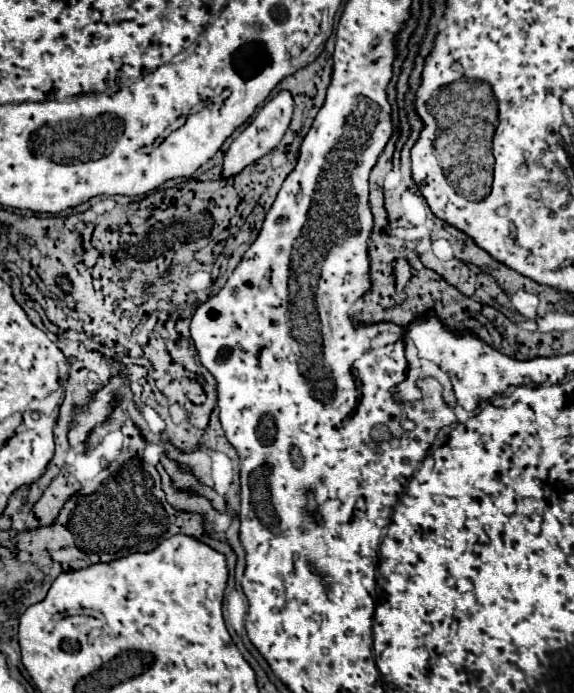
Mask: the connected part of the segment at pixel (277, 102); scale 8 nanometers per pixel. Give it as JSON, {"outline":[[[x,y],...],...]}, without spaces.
{"outline":[[[278,92],[272,100],[268,100],[264,104],[264,108],[252,118],[252,122],[234,138],[234,142],[226,150],[224,160],[222,160],[222,174],[220,176],[224,180],[228,180],[232,176],[238,176],[246,166],[250,166],[258,158],[266,156],[268,152],[272,152],[278,146],[278,142],[282,140],[282,136],[284,136],[284,132],[286,132],[286,128],[290,124],[292,108],[294,108],[294,102],[292,102],[290,92]]]}

